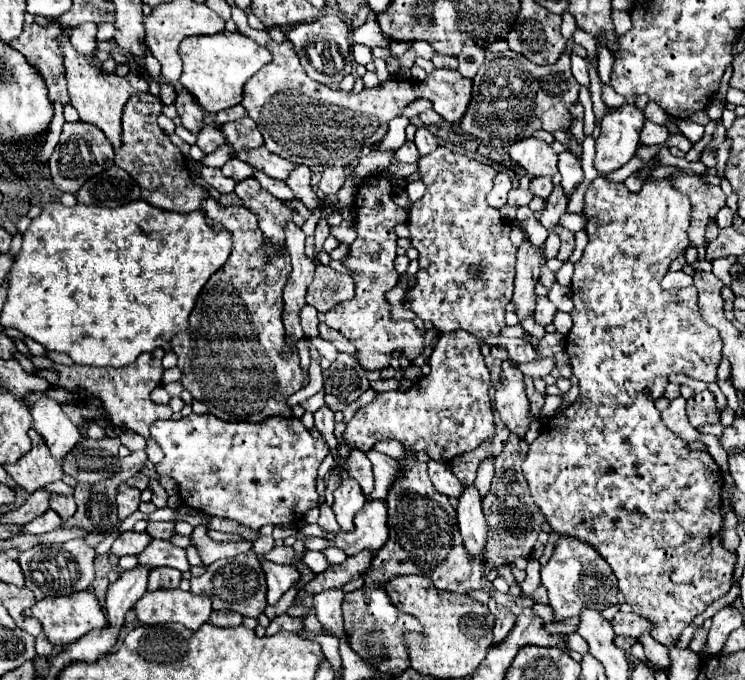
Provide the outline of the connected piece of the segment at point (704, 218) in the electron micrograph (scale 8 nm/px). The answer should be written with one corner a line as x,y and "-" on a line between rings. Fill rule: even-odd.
680,168
668,176
672,186
682,194
688,194
692,202
692,218
688,236
692,246
706,244
706,228
714,222
714,216
720,208
726,206
726,194
720,186
704,180
702,174
686,174

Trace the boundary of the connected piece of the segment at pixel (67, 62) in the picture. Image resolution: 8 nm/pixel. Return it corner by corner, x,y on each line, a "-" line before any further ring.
62,30
60,46
62,46
62,54
64,54
64,68
66,68
70,102
78,110
82,122
88,122
88,124
100,128
106,134
106,138
112,142
112,146
120,148
120,144
122,144
122,108
124,108
124,104
128,102
128,98
132,94
148,92
148,80
142,78
139,72
130,72
124,78
112,76
112,74
104,74
102,68
100,68
98,58
96,56
78,54
70,46
68,36
70,36
70,30

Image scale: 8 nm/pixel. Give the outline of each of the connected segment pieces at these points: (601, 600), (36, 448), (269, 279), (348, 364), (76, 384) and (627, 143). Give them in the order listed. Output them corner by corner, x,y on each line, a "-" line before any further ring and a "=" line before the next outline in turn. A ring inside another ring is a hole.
560,536
554,548
552,558
546,566
542,566
542,584
548,590
550,606
554,610
556,620
578,616
584,606
594,606
594,610
604,610
610,604
618,604
618,580
614,572
608,568
606,560
588,544
=
33,428
28,433
32,441
30,452
16,460
16,464
4,464
4,470
16,480
18,486
22,486
28,492
36,492
44,488
48,482
60,480
62,468
48,452
44,438
=
204,188
208,196
202,200
202,210
208,224
222,224
234,240
234,250
228,262
210,276
198,294
196,306
190,314
188,332
178,334
170,344
174,354
178,356
178,368
182,370
180,384
188,390
198,402
202,402
210,414
224,420
246,420
246,422
264,422
268,416
284,416
292,418
292,410
288,406
288,398
308,384
308,372
300,366
298,350
286,342
286,332
282,324
284,300
282,290
290,276
290,260
286,246
274,246
264,240
256,216
248,212
244,206
222,206
208,188
=
338,354
336,362
324,372
324,394
336,394
344,404
358,400
358,396
368,388
370,382
366,378
366,370
354,356
=
156,348
152,352
144,352
134,364
130,364
128,368
84,368
84,366
60,366
54,364
54,370
58,370
60,374
60,382
58,386
68,388
70,392
78,390
78,396
82,400
94,396
100,398
104,402
104,408
110,416
110,420
122,428
122,430
132,430
144,438
150,436
148,428
154,420
168,420
172,418
172,410
168,406
156,406
150,400
150,392
160,386
160,378
162,378
162,358
164,358
164,350
=
622,104
602,118
602,132
596,140
594,160
600,174
608,174
624,166
634,156
644,120
642,110
630,104

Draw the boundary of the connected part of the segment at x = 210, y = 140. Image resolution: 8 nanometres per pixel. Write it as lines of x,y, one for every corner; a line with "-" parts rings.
204,124
198,132
198,146
204,154
210,154
212,150
216,150
218,144
224,142
224,134
220,132
220,128
216,124

